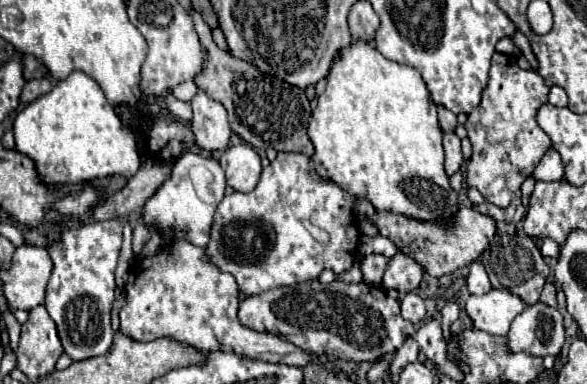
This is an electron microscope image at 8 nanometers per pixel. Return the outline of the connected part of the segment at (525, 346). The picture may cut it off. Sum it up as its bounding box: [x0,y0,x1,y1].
[508,301,564,355]

